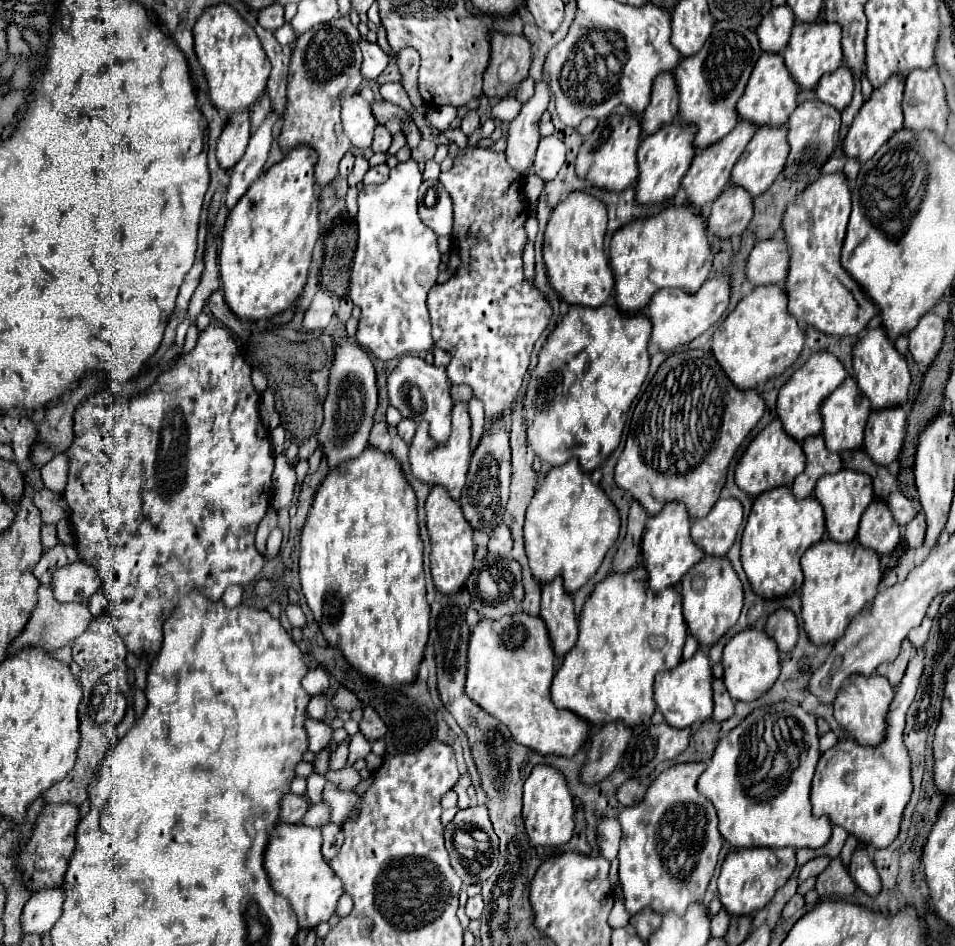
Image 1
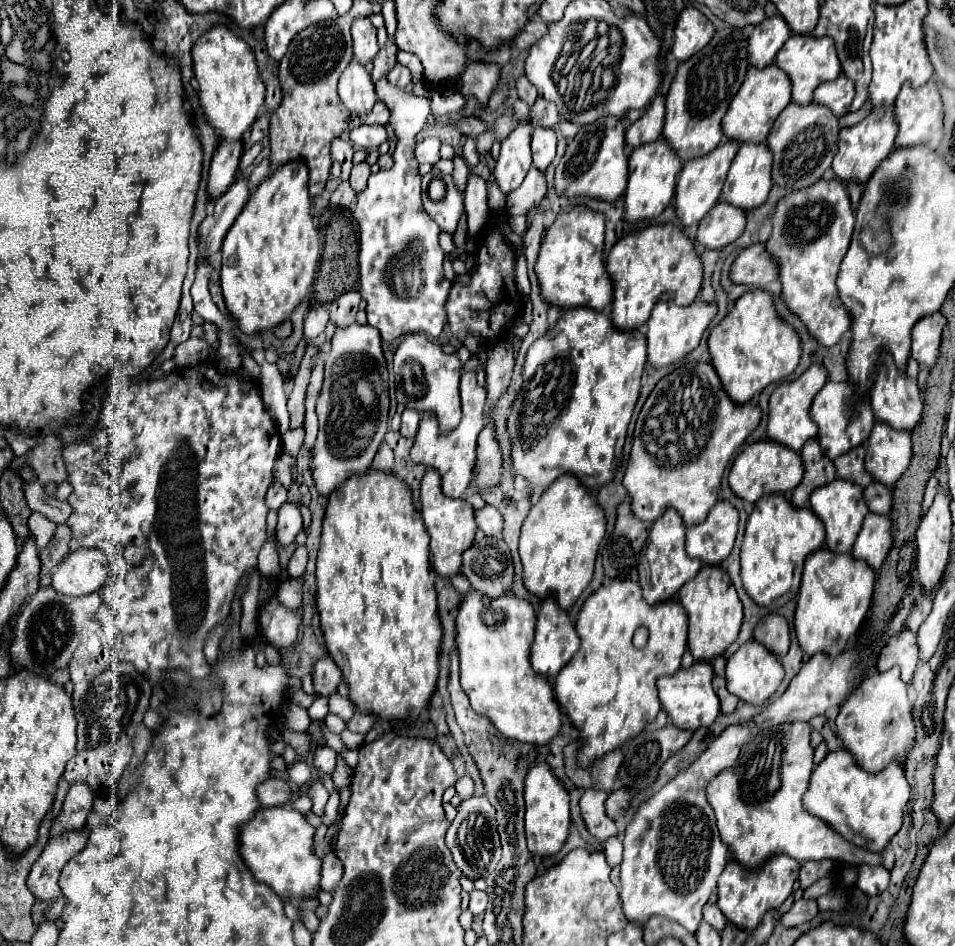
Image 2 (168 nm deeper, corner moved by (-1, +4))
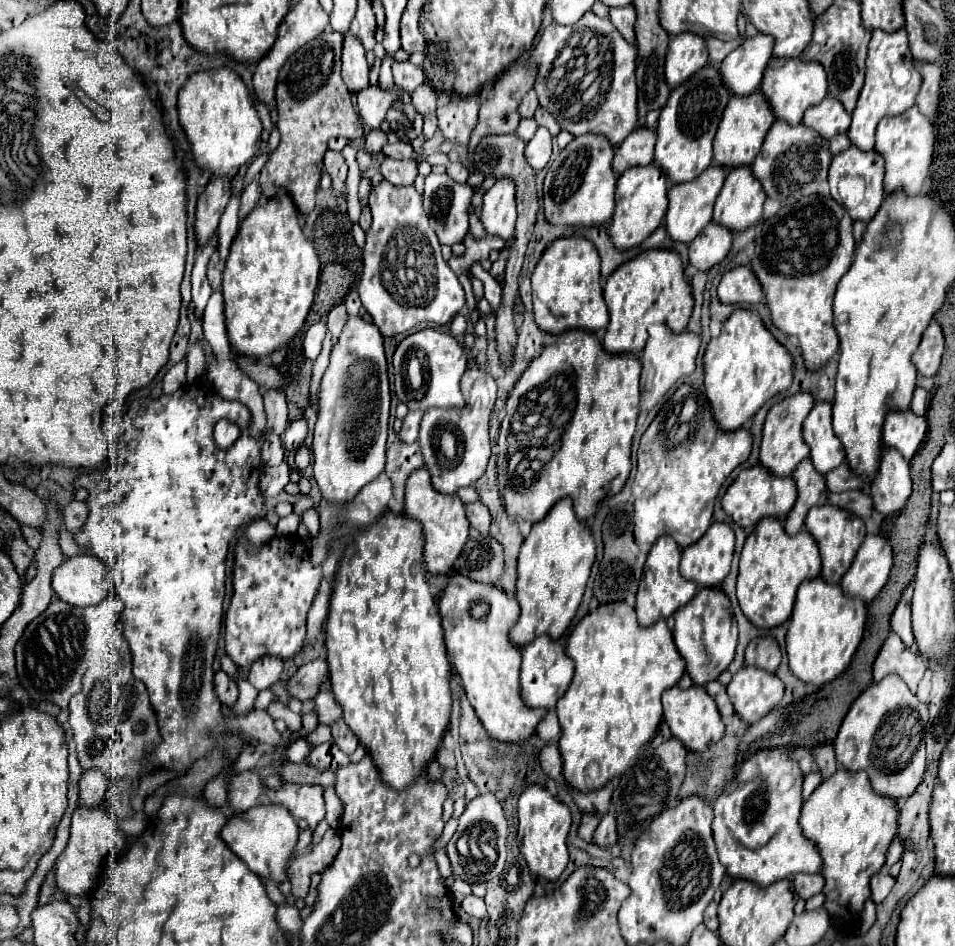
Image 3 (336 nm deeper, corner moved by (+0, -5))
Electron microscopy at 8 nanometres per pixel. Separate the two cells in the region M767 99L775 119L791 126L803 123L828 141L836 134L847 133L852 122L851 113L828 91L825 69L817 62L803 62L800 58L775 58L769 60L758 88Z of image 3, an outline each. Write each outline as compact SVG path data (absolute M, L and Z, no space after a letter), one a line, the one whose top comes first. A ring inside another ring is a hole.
M772 57L769 60L768 66L763 73L763 79L758 88L767 99L769 106L771 107L772 114L775 115L775 119L787 122L791 126L798 126L802 123L804 112L808 110L810 106L816 106L819 102L829 94L828 83L826 78L825 69L821 67L821 64L817 62L803 62L800 58L775 58Z
M831 93L816 106L810 106L802 119L805 126L815 130L828 141L836 134L847 133L851 122L851 113L845 111L841 102Z

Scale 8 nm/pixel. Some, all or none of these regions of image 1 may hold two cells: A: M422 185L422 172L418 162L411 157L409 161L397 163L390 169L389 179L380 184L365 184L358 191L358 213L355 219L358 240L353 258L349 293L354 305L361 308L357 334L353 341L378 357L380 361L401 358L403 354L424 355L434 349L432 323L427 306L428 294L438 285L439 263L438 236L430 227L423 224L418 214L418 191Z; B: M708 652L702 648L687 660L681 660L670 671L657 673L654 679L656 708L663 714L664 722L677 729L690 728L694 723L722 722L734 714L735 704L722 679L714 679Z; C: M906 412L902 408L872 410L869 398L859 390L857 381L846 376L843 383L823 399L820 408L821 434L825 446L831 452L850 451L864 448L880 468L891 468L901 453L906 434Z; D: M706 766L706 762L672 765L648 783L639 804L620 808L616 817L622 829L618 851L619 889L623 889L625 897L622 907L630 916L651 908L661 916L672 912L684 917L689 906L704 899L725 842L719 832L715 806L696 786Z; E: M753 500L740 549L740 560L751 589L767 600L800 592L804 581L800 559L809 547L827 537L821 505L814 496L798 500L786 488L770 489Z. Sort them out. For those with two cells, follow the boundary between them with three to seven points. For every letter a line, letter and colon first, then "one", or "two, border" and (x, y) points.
A: one
B: two, border (714, 679), (711, 682), (713, 702), (711, 719)
C: two, border (872, 410), (865, 423), (862, 447)
D: one
E: one

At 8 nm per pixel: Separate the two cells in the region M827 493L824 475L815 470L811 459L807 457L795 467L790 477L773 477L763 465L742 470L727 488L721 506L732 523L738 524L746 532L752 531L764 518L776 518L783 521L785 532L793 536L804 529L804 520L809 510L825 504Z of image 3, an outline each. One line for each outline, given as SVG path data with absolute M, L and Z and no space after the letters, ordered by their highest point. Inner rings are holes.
M811 459L801 461L793 475L790 476L797 485L797 500L793 509L783 520L784 529L789 536L793 536L804 529L804 520L809 510L825 504L828 488L825 485L825 477L815 470Z
M758 465L744 469L738 474L736 480L723 495L721 506L732 523L750 532L764 518L776 518L779 521L786 519L793 509L797 495L797 485L791 477L773 477L770 471L763 468L763 465Z

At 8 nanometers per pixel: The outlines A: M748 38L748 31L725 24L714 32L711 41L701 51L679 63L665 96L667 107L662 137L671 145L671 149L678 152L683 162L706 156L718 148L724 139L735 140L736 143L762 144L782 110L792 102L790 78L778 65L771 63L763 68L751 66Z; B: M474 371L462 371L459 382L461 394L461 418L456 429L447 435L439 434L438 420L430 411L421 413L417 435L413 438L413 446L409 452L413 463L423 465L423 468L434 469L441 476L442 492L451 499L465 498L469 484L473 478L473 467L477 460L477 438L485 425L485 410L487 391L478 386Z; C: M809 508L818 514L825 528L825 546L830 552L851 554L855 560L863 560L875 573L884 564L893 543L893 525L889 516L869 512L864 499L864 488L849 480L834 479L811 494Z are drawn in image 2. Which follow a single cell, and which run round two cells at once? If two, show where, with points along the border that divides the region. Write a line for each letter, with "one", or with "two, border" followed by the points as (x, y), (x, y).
A: two, border (751, 66), (745, 73), (739, 89), (721, 118), (721, 131), (724, 138)
B: one
C: two, border (868, 511), (863, 516), (861, 527), (855, 536), (851, 548), (851, 553)

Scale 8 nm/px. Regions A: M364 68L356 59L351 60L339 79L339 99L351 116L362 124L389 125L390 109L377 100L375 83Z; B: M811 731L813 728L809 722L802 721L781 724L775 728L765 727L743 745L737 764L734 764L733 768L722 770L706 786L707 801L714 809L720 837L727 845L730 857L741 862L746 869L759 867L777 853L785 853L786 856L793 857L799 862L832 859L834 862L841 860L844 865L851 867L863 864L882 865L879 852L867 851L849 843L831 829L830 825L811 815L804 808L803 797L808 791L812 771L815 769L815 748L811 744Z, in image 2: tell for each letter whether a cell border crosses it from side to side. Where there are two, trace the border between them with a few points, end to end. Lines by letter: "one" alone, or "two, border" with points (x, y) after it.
A: two, border (377, 100), (370, 111), (361, 120)
B: one

